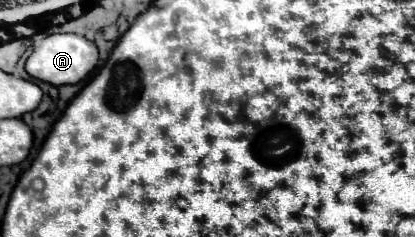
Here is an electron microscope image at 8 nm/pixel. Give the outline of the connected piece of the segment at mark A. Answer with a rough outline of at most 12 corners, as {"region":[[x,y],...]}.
{"region":[[52,34],[26,72],[52,86],[78,84],[98,48],[78,34]]}

